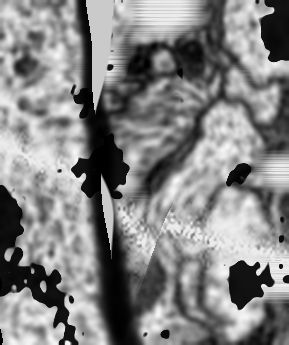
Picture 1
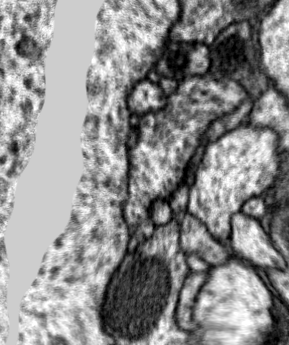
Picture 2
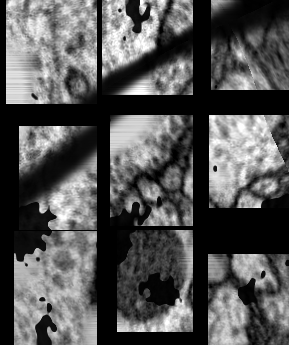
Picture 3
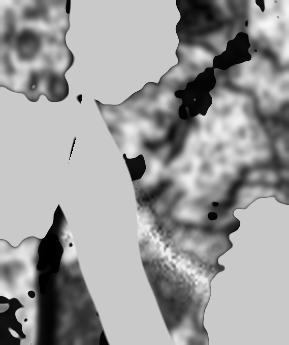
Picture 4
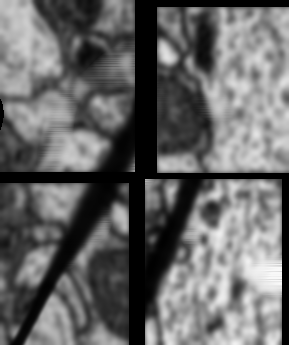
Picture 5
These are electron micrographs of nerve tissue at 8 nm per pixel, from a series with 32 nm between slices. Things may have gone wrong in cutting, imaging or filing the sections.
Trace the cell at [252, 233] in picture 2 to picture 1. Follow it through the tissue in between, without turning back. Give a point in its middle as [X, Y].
[240, 214]

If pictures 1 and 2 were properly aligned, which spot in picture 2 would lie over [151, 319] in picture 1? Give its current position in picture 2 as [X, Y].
[156, 336]

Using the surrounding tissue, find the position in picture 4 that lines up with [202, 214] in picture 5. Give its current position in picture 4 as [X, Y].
[37, 44]

